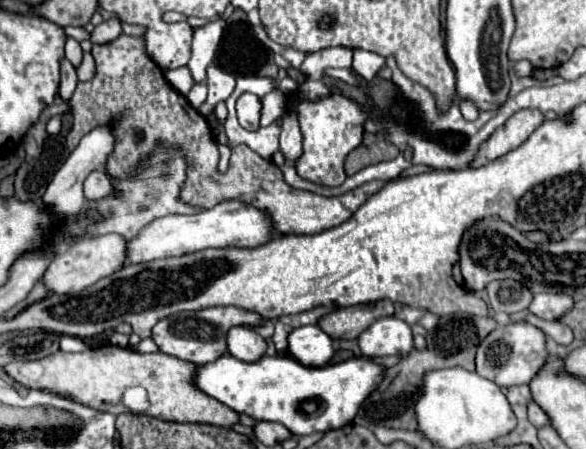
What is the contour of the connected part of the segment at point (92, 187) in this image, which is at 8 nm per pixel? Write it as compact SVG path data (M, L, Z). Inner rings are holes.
M101 169L93 171L83 183L83 193L85 193L85 199L89 199L89 201L103 199L103 197L111 195L111 191L113 191L113 185L111 185L109 177Z

